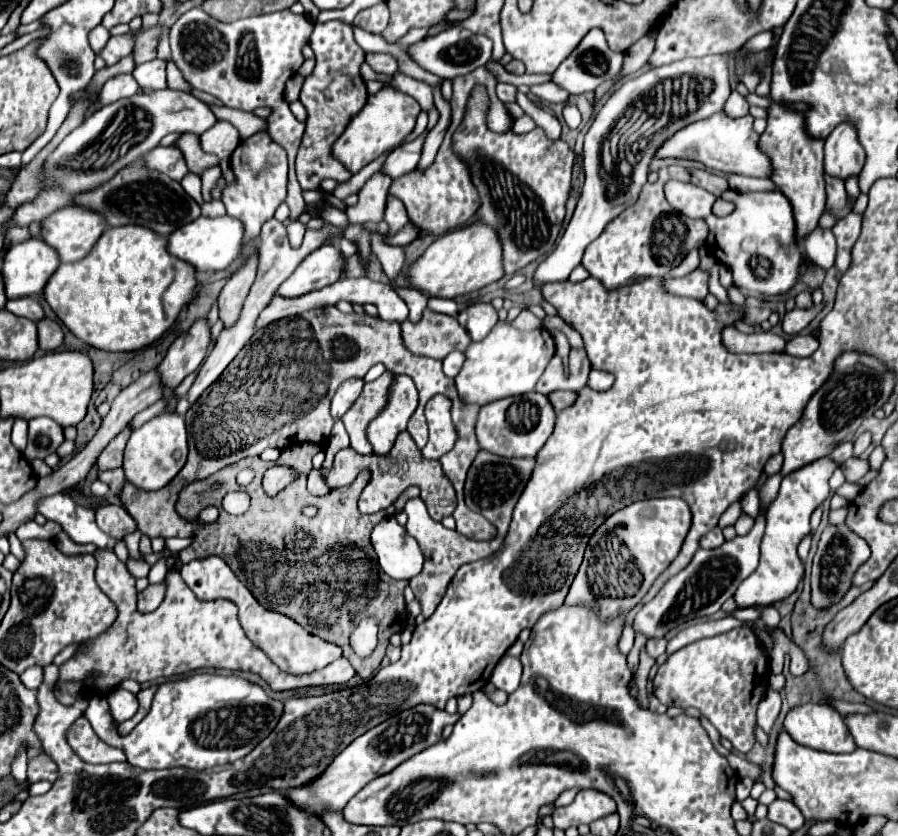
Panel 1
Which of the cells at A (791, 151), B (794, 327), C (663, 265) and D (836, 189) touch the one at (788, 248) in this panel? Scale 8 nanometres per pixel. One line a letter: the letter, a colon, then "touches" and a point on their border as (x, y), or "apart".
A: touches (792, 213)
B: apart
C: touches (707, 234)
D: apart

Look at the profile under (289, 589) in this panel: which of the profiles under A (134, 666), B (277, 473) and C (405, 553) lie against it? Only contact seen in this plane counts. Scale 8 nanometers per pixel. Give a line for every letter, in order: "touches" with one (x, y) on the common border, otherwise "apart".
A: touches (350, 663)
B: touches (284, 487)
C: touches (377, 556)

